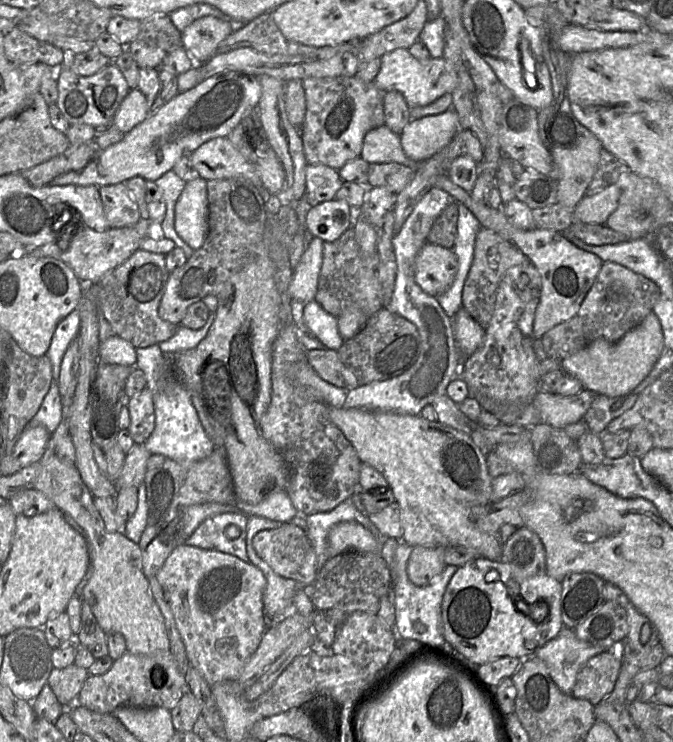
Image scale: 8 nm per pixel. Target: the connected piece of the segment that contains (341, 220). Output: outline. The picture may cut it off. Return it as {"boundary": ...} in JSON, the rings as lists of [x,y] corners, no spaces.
{"boundary":[[[333,199],[322,202],[305,211],[303,226],[313,238],[331,242],[351,228],[355,210],[344,201]]]}

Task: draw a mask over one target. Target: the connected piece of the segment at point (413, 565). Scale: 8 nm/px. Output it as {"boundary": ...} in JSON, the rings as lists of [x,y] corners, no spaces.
{"boundary":[[[412,547],[406,573],[414,586],[426,586],[444,571],[446,567],[443,559],[445,549],[446,547]]]}

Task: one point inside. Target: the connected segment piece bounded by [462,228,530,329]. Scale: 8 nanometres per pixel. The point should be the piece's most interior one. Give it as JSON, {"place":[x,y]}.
{"place":[493,255]}

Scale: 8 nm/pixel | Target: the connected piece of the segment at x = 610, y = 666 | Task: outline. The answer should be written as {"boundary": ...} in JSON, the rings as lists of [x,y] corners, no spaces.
{"boundary":[[[617,649],[591,657],[579,670],[570,695],[596,706],[613,691],[621,665]]]}

